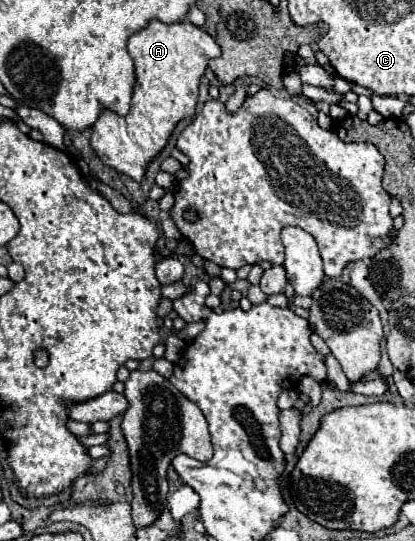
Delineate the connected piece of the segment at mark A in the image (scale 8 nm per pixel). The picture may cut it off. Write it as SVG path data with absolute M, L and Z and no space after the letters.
M152 20L146 28L132 34L128 40L128 52L136 66L136 86L126 116L118 116L112 110L102 110L92 126L92 148L98 158L134 180L144 178L148 162L166 146L174 126L196 113L198 84L210 58L220 56L220 46L202 28L192 22L164 24Z

